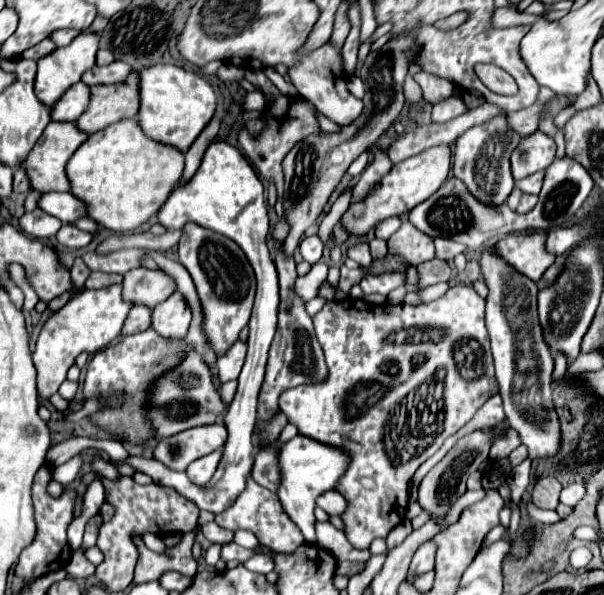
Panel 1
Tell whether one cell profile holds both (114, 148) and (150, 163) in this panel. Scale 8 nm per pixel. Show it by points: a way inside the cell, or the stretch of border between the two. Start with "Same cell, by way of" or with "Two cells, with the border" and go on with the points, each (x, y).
Same cell, by way of (137, 145)

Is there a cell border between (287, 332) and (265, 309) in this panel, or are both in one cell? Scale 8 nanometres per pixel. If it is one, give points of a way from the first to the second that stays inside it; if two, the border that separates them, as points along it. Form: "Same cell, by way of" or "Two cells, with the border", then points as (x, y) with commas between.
Two cells, with the border (257, 406), (257, 396), (259, 396), (265, 377), (269, 350), (271, 350), (272, 341), (275, 339), (279, 323), (280, 284), (274, 260)

